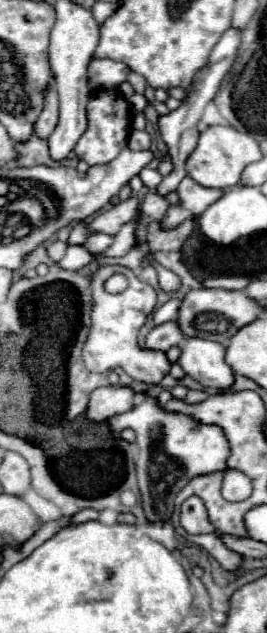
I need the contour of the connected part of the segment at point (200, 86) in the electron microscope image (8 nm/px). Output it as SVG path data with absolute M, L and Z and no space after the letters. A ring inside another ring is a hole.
M228 30L222 40L214 46L208 62L204 68L200 68L196 72L196 78L192 80L192 84L186 88L186 96L180 100L180 106L176 110L170 110L168 114L160 114L158 116L158 132L160 132L160 138L164 140L166 148L168 148L168 156L172 160L172 172L168 176L164 176L164 180L160 182L160 186L156 188L156 192L160 196L166 196L168 192L174 192L178 188L178 184L182 182L182 178L186 176L186 170L184 170L184 162L188 158L188 154L194 150L196 146L196 138L198 138L198 124L200 124L200 118L204 114L204 108L206 104L216 96L216 92L220 90L220 84L222 84L222 78L228 74L228 70L232 68L234 64L234 58L236 58L236 52L238 52L238 46L240 46L240 32L236 30Z

